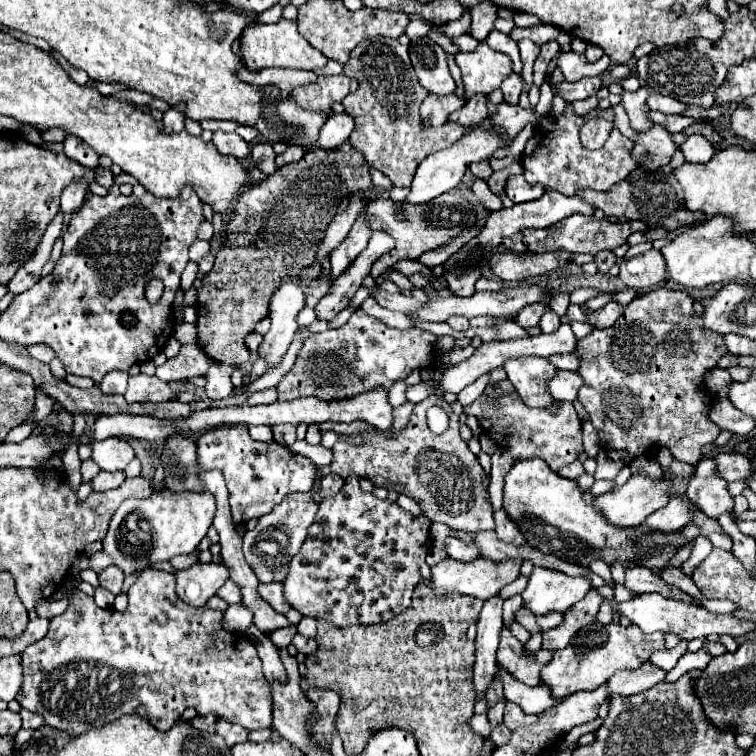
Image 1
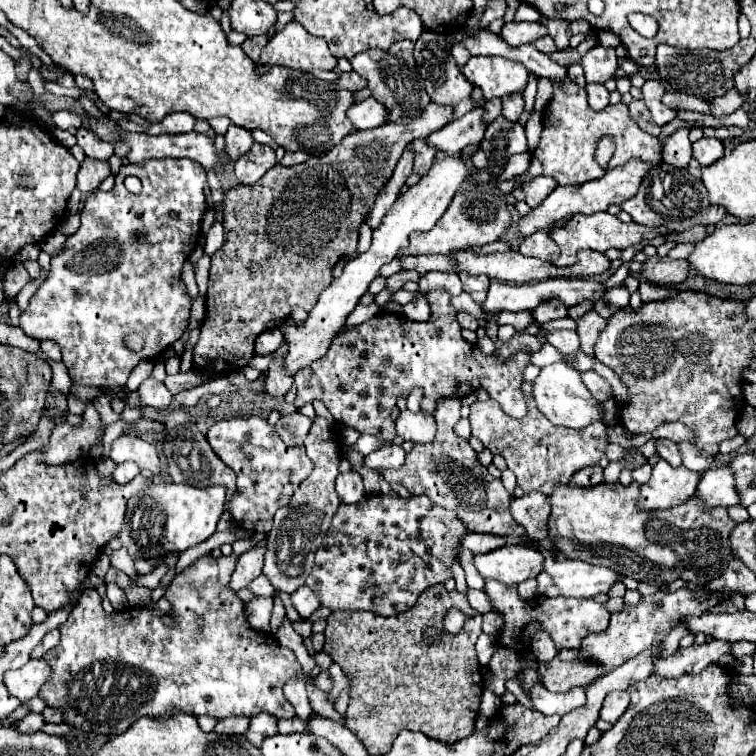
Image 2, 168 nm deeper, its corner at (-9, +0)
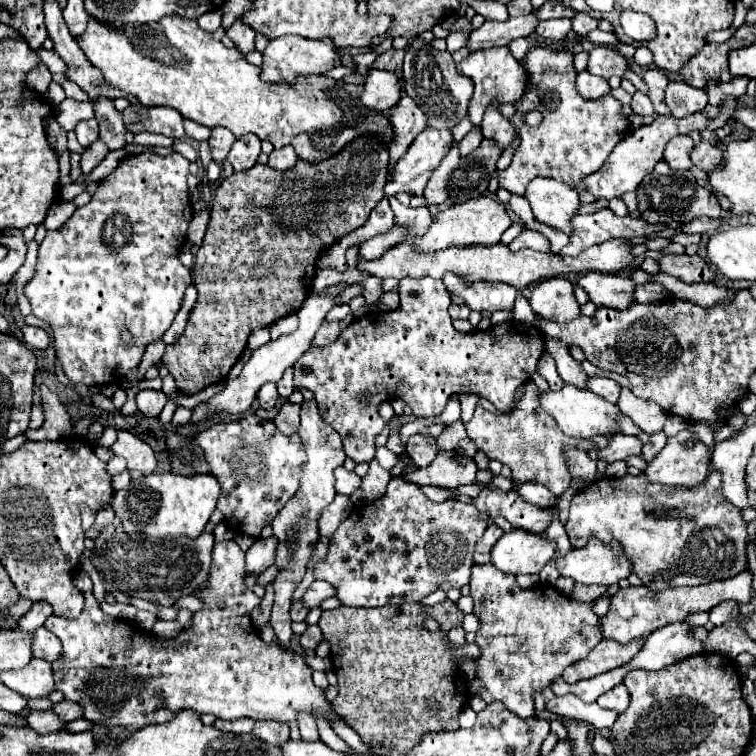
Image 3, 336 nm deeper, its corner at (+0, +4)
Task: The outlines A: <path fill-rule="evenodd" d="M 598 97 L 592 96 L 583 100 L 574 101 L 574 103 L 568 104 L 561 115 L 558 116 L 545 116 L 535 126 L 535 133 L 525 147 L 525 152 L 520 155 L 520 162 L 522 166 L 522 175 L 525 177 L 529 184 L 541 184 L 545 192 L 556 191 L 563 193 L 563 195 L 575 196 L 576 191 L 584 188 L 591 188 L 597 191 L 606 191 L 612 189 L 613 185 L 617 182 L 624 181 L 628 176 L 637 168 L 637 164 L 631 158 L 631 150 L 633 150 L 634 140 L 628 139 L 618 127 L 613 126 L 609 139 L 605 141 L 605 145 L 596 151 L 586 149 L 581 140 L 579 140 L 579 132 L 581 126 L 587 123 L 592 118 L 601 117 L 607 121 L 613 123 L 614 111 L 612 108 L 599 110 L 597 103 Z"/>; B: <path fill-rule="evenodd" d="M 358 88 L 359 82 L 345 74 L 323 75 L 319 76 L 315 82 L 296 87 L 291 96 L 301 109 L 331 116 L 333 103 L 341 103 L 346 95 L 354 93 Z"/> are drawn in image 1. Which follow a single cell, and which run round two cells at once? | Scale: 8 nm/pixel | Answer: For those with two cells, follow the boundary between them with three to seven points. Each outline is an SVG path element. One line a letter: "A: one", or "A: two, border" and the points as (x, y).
A: two, border (570, 104), (571, 109), (580, 116), (585, 116), (596, 108)
B: one

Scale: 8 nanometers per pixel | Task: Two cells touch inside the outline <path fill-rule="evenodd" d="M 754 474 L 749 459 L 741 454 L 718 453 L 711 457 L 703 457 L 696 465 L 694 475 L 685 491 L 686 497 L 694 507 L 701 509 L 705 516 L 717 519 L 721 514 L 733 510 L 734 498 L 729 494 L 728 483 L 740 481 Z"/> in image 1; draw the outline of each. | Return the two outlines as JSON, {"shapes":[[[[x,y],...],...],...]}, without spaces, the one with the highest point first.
{"shapes":[[[[718,453],[713,455],[716,462],[716,473],[724,481],[740,481],[754,474],[749,459],[741,454]]],[[[703,457],[684,494],[705,516],[717,519],[734,507],[734,498],[727,486],[728,482],[717,476],[714,457]]]]}

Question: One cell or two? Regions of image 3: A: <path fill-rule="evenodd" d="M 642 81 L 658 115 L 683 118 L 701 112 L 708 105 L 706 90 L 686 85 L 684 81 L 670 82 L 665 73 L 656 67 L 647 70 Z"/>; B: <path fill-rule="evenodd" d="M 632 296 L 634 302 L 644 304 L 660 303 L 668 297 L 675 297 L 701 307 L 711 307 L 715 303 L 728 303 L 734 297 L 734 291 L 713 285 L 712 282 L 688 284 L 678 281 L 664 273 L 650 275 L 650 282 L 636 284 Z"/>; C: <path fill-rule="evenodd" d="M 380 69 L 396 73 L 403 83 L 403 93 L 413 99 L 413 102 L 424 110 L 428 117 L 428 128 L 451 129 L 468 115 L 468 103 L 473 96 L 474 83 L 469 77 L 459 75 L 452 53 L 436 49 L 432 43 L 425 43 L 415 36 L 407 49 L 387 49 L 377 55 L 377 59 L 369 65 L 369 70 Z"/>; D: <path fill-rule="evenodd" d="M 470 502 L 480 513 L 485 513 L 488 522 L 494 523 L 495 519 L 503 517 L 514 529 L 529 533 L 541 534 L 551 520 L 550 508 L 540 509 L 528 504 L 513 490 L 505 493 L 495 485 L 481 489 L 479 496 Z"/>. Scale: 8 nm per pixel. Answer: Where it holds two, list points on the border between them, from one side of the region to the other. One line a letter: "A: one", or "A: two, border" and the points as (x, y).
A: two, border (670, 82), (664, 88), (663, 93), (663, 100), (670, 114)
B: two, border (650, 282), (658, 282), (667, 291), (669, 296)
C: two, border (404, 50), (401, 65), (402, 82)
D: one

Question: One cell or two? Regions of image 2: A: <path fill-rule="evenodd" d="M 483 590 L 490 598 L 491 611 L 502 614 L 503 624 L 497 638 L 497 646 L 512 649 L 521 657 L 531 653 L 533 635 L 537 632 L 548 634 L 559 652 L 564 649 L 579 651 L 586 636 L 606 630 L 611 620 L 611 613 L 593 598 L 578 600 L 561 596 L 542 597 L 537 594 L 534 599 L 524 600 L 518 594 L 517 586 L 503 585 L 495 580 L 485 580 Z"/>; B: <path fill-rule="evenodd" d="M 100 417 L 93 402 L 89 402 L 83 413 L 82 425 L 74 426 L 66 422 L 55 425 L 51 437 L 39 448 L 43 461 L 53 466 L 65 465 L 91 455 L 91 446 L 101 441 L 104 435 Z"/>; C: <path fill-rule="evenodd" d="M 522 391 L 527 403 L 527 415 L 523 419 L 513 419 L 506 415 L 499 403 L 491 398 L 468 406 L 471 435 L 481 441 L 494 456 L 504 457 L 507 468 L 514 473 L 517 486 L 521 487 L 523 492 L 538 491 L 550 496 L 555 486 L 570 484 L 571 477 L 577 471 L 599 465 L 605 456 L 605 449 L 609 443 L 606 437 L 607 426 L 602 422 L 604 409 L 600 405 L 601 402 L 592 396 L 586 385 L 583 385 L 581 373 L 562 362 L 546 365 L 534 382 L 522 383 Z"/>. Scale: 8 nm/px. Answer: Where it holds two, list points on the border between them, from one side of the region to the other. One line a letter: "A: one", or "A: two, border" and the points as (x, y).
A: one
B: one
C: two, border (533, 382), (532, 394), (534, 403), (555, 424), (579, 429), (594, 421), (601, 422)

